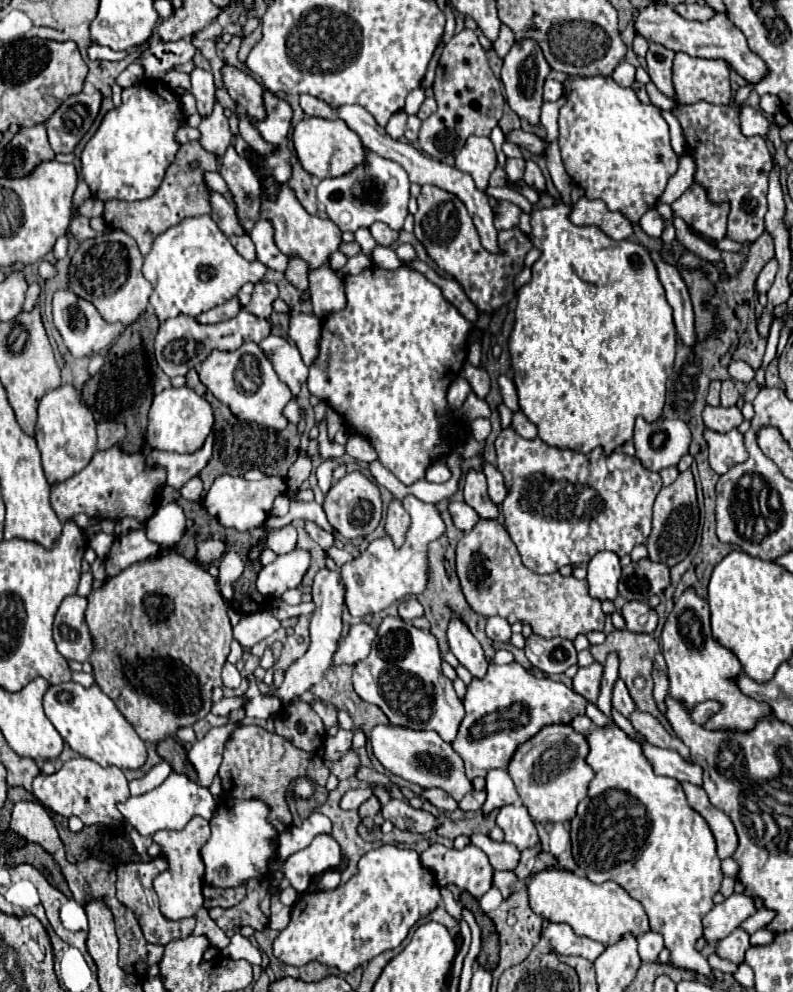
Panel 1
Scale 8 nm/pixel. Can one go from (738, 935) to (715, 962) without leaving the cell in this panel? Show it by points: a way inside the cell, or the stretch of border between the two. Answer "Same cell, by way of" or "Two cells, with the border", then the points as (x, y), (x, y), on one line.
Two cells, with the border (716, 953), (718, 954), (718, 957), (721, 957), (722, 959), (727, 959), (728, 961), (732, 961), (732, 963), (738, 965)

